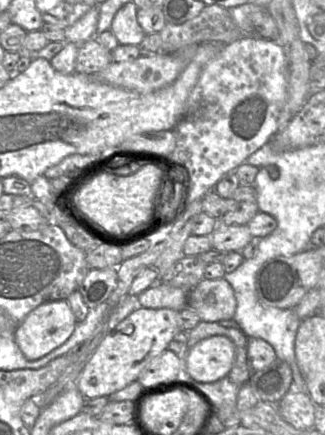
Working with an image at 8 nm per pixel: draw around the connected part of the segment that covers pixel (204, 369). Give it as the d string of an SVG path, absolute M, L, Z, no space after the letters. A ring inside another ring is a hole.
M211 336L196 343L186 355L189 376L200 383L218 381L230 373L236 347L226 336Z

